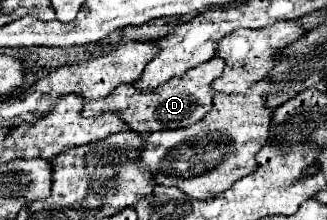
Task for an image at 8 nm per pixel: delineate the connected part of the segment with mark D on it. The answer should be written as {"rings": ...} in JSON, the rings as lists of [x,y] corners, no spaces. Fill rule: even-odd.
{"rings":[[[215,57],[211,61],[205,61],[203,65],[187,69],[187,73],[183,73],[181,77],[169,79],[167,83],[163,83],[151,91],[139,91],[131,83],[123,83],[105,99],[87,101],[83,105],[83,117],[95,117],[101,113],[117,113],[117,115],[121,115],[121,119],[127,123],[127,127],[131,131],[141,133],[141,135],[161,131],[161,129],[189,127],[189,125],[201,121],[209,113],[211,97],[213,97],[211,83],[221,75],[223,65],[225,65],[223,59]]]}

